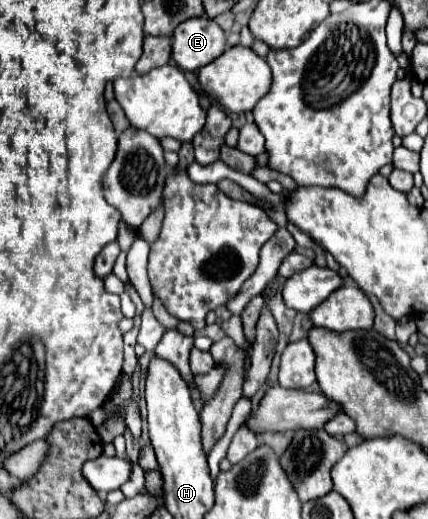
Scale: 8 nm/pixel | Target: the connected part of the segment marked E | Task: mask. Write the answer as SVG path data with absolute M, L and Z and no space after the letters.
M209 18L185 20L173 32L173 60L181 70L195 72L221 56L223 50L223 30Z

